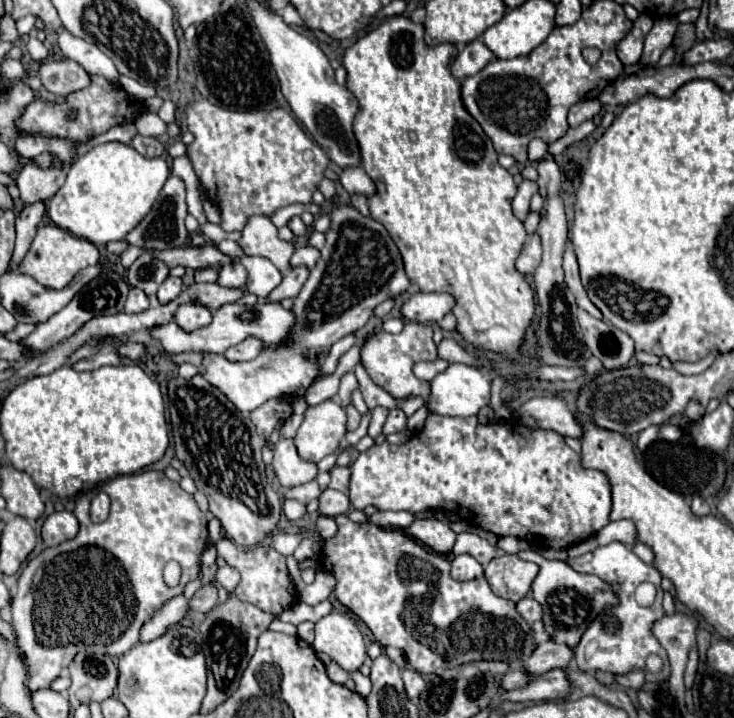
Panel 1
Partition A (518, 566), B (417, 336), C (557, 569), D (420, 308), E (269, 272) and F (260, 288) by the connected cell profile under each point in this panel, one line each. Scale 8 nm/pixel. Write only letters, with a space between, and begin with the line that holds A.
A
B
C
D
E F

